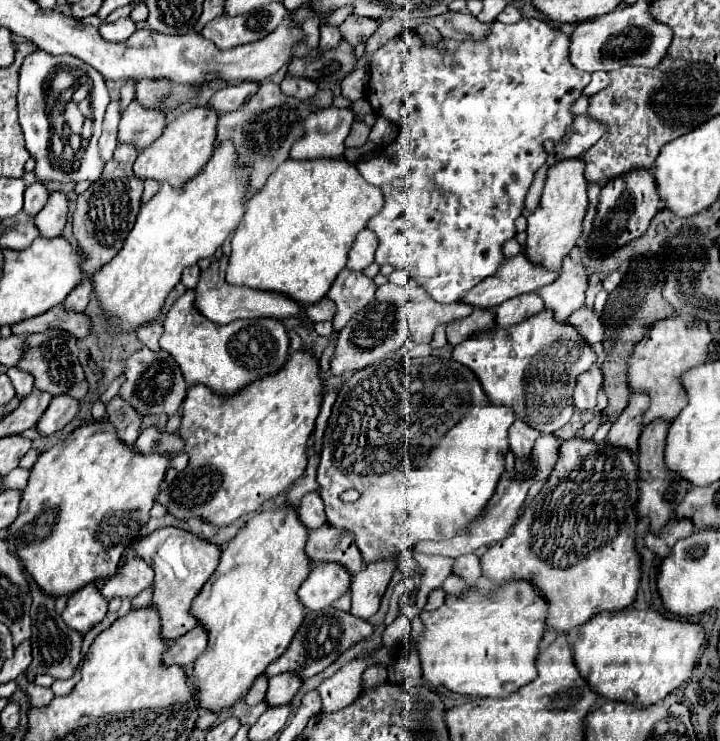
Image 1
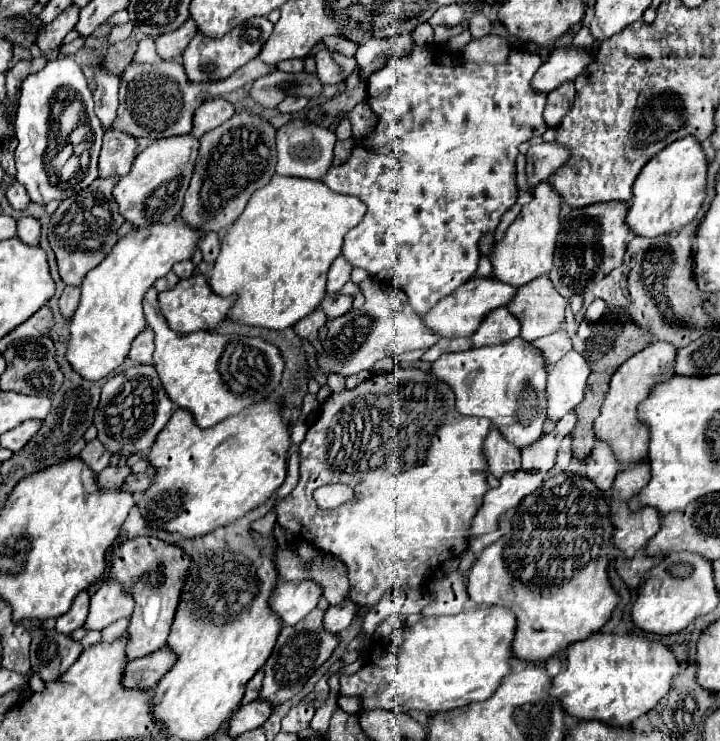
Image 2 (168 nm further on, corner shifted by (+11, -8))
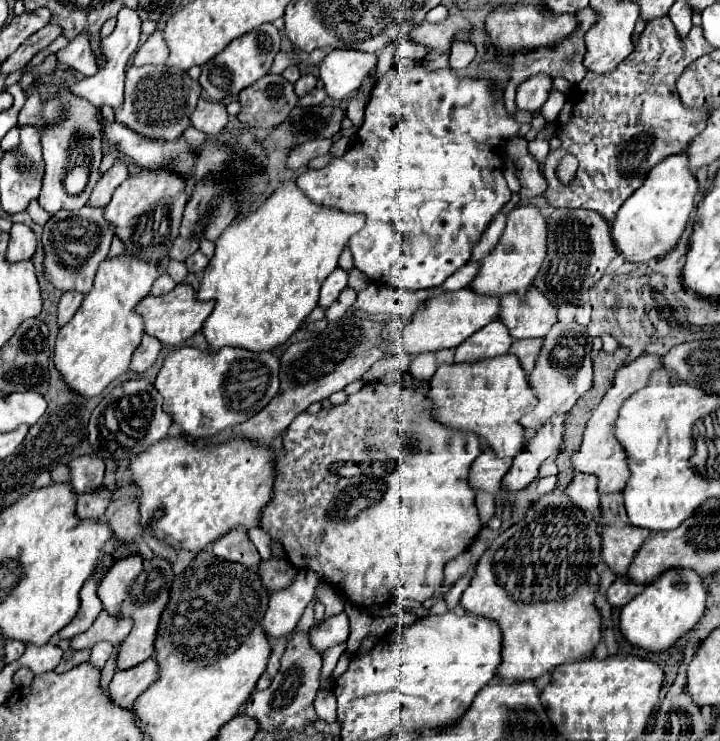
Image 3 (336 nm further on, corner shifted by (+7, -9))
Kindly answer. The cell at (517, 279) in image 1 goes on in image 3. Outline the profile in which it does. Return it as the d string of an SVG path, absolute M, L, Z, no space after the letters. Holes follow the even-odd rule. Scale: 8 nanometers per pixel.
M460 289L452 293L440 293L436 297L426 299L426 303L412 315L412 321L406 325L400 325L396 319L388 321L382 329L382 341L388 341L386 347L388 355L418 355L428 351L440 351L440 349L454 349L464 339L468 339L472 333L488 325L496 319L500 309L498 297L484 297L474 293L472 289Z

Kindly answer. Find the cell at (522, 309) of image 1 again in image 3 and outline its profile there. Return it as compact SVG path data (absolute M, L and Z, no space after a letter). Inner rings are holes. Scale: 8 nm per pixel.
M492 321L488 325L484 325L484 329L478 329L472 337L468 337L468 341L460 343L456 347L454 353L454 361L456 363L464 363L464 361L482 361L488 357L498 357L504 355L508 351L508 347L512 345L512 337L508 333L508 329L504 329L502 321Z

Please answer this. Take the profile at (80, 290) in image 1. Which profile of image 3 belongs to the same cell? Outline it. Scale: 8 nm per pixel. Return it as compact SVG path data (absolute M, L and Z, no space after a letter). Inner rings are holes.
M66 291L66 293L62 293L60 303L58 303L58 327L66 325L74 317L74 313L82 305L82 297L84 295L78 293L78 291Z

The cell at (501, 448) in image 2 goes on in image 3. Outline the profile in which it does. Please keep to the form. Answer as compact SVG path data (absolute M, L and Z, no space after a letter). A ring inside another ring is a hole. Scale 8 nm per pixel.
M484 449L480 457L470 467L468 481L472 489L482 489L488 491L490 495L496 495L502 489L502 477L508 473L512 467L512 459L496 459L490 449Z

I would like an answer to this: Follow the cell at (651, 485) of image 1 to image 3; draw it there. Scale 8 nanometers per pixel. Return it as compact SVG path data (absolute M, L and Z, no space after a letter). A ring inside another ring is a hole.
M606 493L600 497L600 537L602 561L618 575L626 575L636 551L650 535L648 529L634 529L626 521L622 493Z

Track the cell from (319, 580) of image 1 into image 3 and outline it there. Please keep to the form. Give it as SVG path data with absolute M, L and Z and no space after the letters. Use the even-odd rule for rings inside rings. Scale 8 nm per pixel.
M300 571L296 583L270 595L268 609L262 621L264 633L270 639L288 635L300 621L306 605L314 599L314 591L320 579L312 571Z

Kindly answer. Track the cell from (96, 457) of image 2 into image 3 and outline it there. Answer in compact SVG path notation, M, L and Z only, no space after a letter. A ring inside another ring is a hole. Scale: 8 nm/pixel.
M96 455L76 457L68 463L70 467L70 485L74 493L82 495L88 491L94 491L102 485L104 479L104 461Z

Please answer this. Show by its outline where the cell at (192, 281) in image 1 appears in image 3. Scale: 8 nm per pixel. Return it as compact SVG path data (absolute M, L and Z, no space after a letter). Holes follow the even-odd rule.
M196 251L192 257L186 259L186 265L188 265L190 273L198 273L198 271L202 271L208 265L208 257L202 251Z

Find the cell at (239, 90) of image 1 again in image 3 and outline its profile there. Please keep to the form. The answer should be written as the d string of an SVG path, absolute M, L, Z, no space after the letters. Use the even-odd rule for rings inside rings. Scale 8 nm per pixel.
M200 99L194 113L192 113L192 117L190 117L190 123L206 135L218 135L228 123L226 107L218 101Z

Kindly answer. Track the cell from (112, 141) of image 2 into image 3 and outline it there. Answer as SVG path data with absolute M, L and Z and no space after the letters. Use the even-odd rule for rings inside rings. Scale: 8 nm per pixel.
M116 161L114 167L96 183L92 195L90 195L90 205L92 207L106 207L112 199L112 193L114 189L128 177L128 171L126 171L126 165L122 161Z

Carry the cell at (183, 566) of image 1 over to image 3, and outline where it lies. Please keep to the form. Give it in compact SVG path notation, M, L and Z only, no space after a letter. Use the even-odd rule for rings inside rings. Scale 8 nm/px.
M142 555L126 557L114 563L110 571L104 575L104 579L100 581L98 597L104 605L104 611L112 617L128 617L134 621L130 635L120 643L120 649L116 655L116 667L120 671L136 667L138 663L154 655L156 629L160 623L160 613L168 603L168 589L172 581L174 581L174 575L172 575L172 565L168 561L158 557L154 557L152 561L146 561Z

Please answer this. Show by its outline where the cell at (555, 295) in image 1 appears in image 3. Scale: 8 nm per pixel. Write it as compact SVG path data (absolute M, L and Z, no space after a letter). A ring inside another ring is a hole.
M530 287L526 301L520 301L516 295L502 295L498 319L514 339L544 337L556 323L556 307L536 287Z

